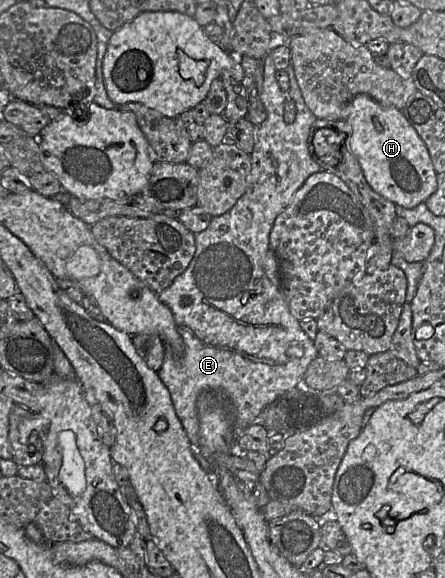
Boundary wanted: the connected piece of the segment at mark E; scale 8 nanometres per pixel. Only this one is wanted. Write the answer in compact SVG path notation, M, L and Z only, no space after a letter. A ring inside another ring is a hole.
M267 52L260 94L267 118L256 127L254 148L250 154L250 184L246 193L228 212L212 217L209 226L195 234L196 250L187 269L158 295L158 299L171 310L177 325L187 328L181 331L181 352L165 344L164 361L157 373L170 392L176 414L195 449L196 457L200 452L200 401L209 398L225 405L234 422L234 434L238 435L259 420L268 405L302 386L305 372L312 360L319 355L313 341L301 329L300 320L289 312L280 284L265 273L265 257L272 251L270 232L276 216L305 179L322 170L321 165L313 159L309 146L311 127L317 118L304 102L291 64L285 70L290 82L287 92L279 87L276 71L271 52ZM288 96L296 107L296 117L292 123L287 123L284 119L284 104Z

